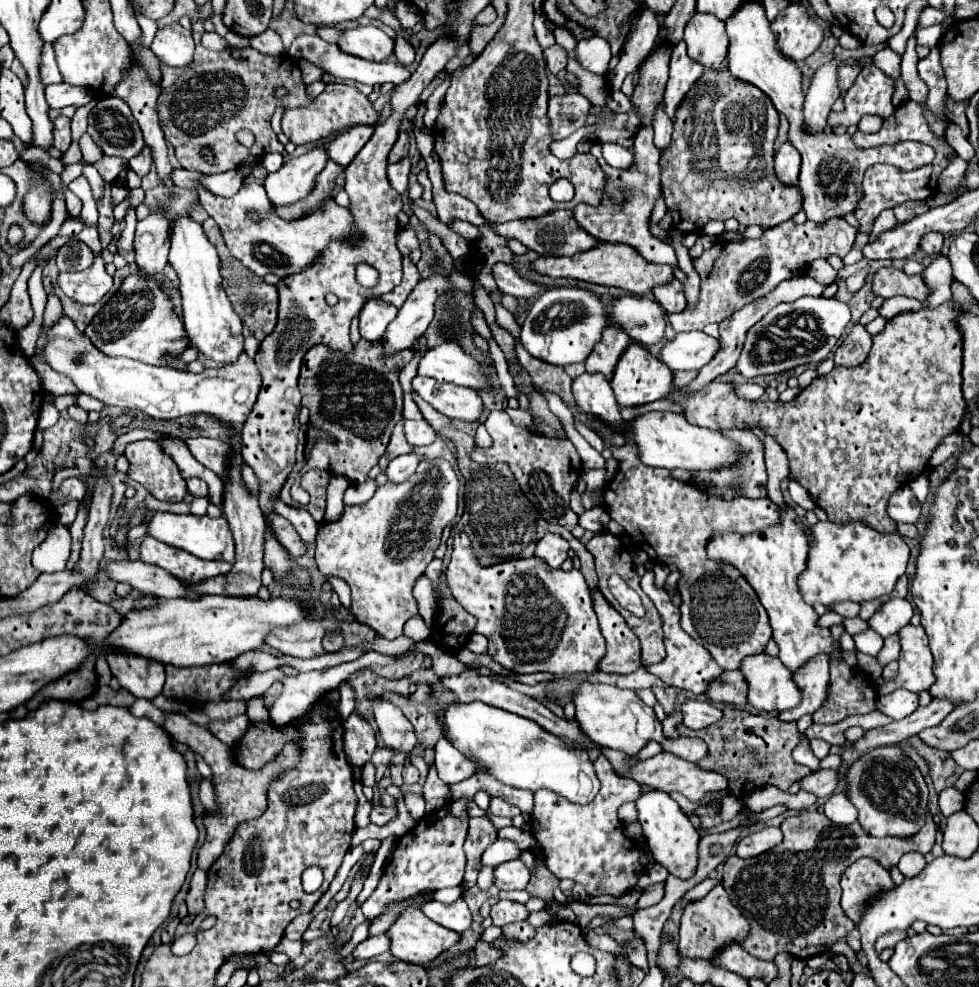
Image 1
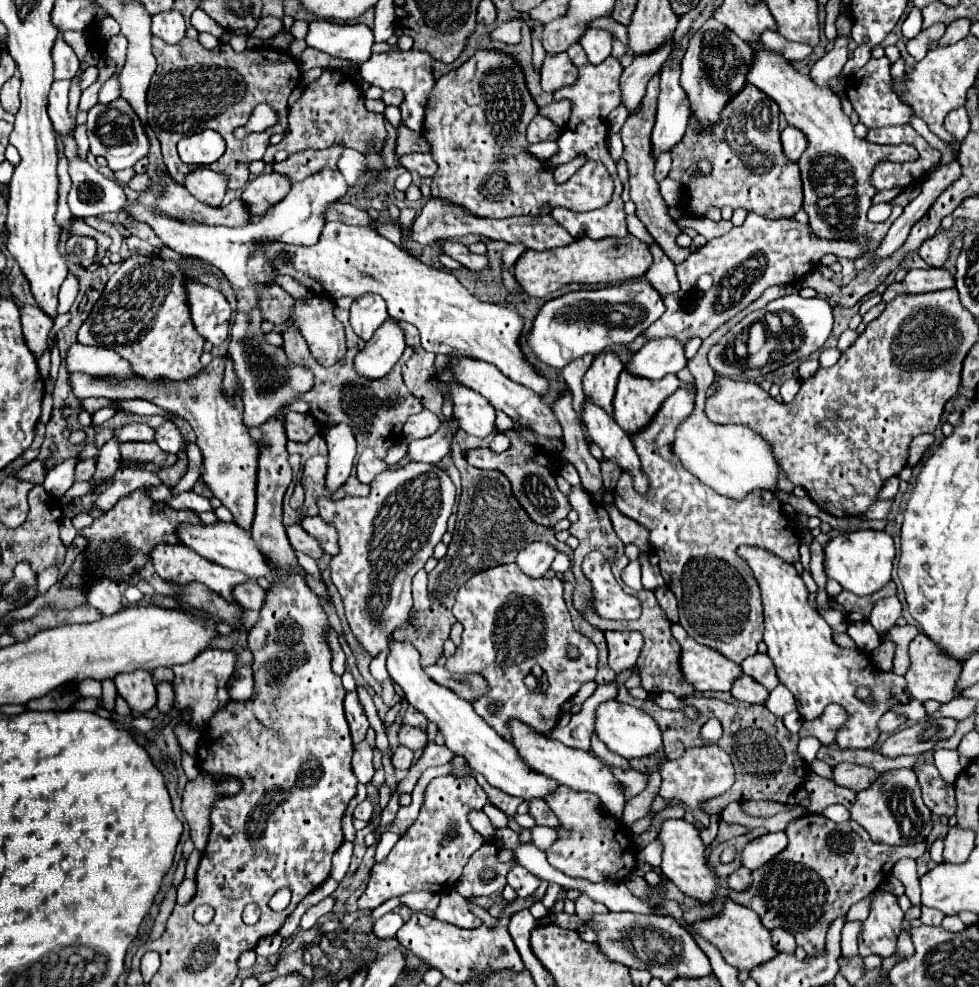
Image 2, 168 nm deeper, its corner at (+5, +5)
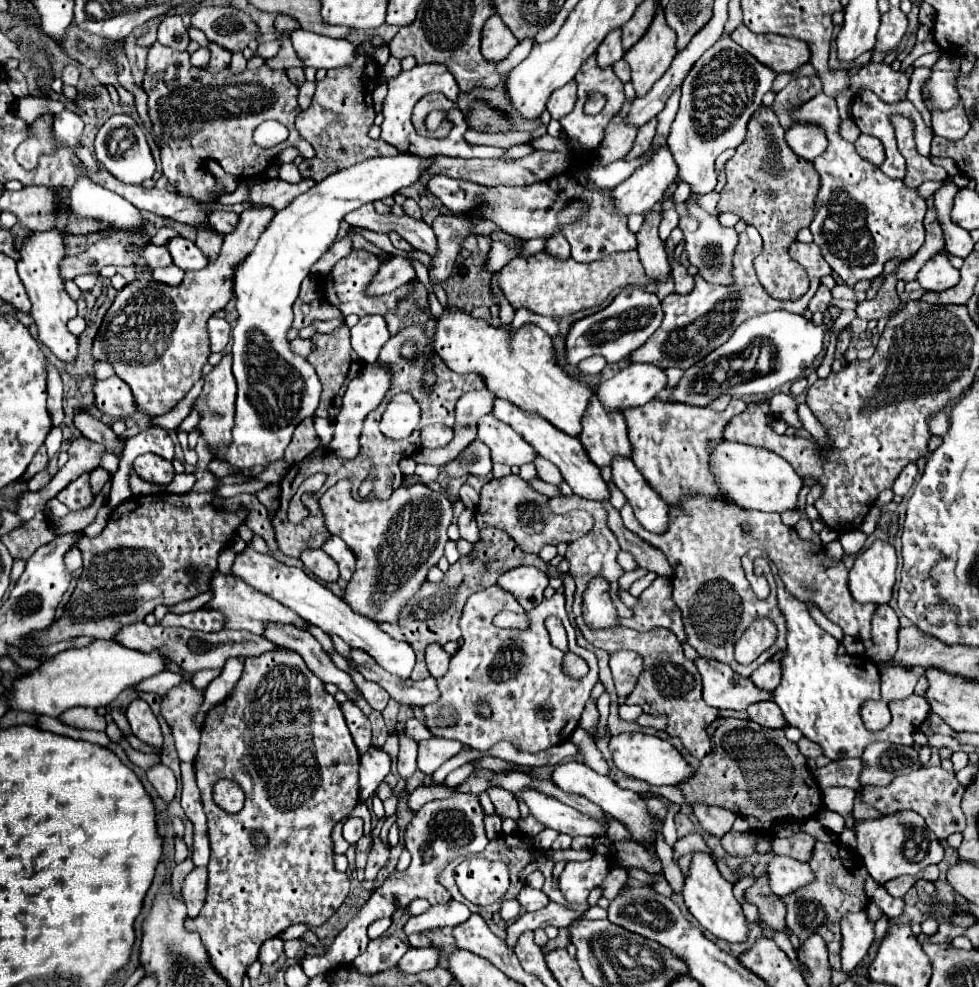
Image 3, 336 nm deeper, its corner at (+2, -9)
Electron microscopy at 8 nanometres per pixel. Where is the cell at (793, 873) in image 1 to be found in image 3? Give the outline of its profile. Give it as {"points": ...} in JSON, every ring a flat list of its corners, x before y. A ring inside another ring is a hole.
{"points":[[818,841,808,865,814,873,812,883,808,883,808,887,800,887,800,891,794,891,792,895,780,897,786,905,786,925,802,941,814,933,824,937,830,953,830,967,840,971,840,919,846,913,858,913,868,907,870,899,864,891,864,879,868,877,868,871,864,871,862,859,840,841]]}

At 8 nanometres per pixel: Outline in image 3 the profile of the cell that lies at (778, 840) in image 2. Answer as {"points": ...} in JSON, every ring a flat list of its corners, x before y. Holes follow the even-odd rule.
{"points":[[776,855,768,865,766,865,766,877,772,887,772,893,776,895,788,895,796,891,798,887,806,885,812,881,812,871,808,863,796,861,786,855]]}

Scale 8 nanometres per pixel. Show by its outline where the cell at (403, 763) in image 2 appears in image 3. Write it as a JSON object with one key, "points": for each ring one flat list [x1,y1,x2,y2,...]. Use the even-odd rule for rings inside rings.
{"points":[[396,723,396,731,400,735,400,753,398,753,398,773,404,781,408,781,414,771,418,769,416,767,416,741,408,739,404,735,404,725,402,723]]}

